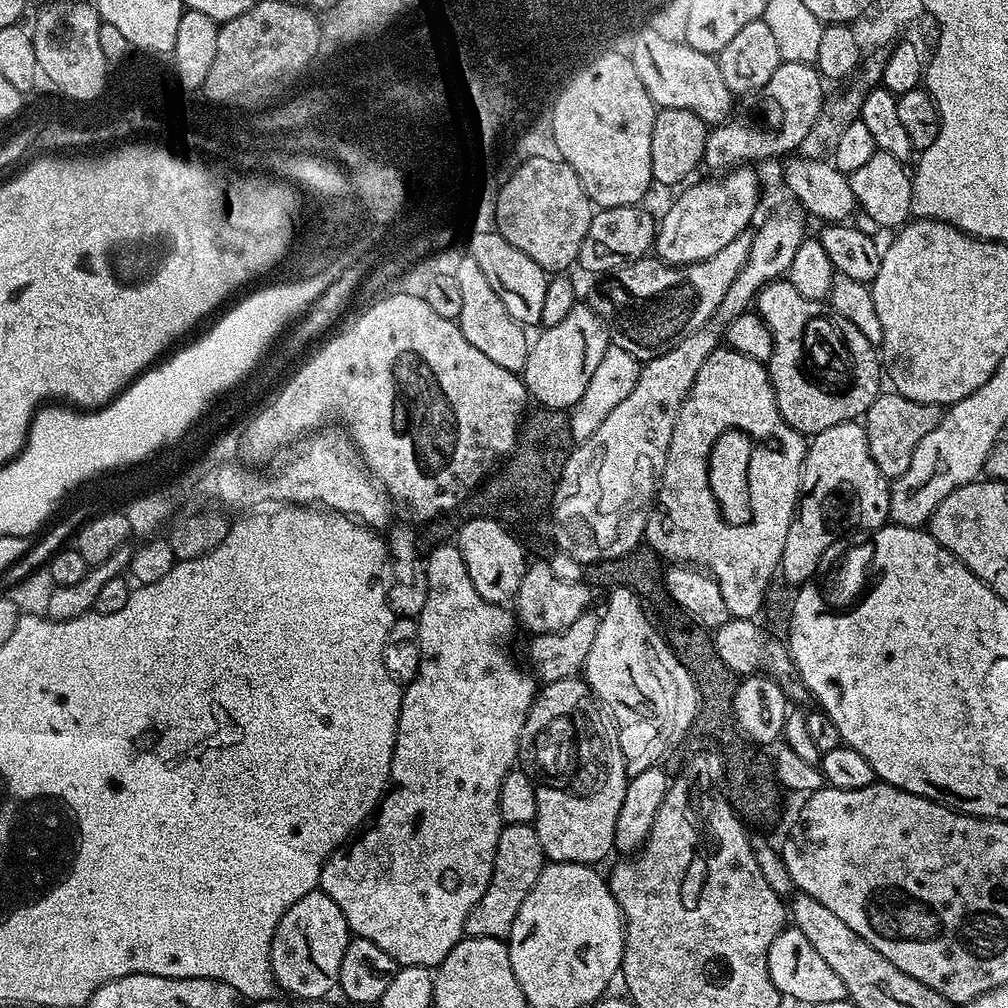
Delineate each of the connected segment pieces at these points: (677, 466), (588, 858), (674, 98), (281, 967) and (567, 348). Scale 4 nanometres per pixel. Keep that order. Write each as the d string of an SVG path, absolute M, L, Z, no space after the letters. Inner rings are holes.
M721 346L713 350L702 362L702 370L698 370L698 378L694 378L694 386L690 386L688 397L682 402L678 410L678 418L674 422L674 434L670 438L668 457L664 473L660 475L660 487L656 493L654 507L648 513L644 540L657 556L668 562L691 564L703 571L709 572L718 582L718 590L722 590L722 599L726 601L729 617L737 620L751 620L759 617L760 607L765 607L768 589L773 587L772 575L777 575L782 558L782 546L786 546L786 538L756 538L756 528L734 528L724 526L716 514L714 500L708 492L706 484L706 454L714 440L714 436L724 426L744 426L746 430L770 436L774 434L784 448L798 452L804 456L806 451L805 437L791 428L782 418L776 405L772 380L768 376L768 369L763 363L746 354L738 354L734 349Z
M620 752L612 755L612 780L608 780L608 788L600 792L593 800L572 800L572 796L560 796L560 792L544 792L537 787L538 810L534 827L538 834L538 842L542 842L542 850L549 861L561 864L599 865L599 860L613 851L616 839L614 830L618 822L618 810L622 810L622 798L626 798L626 786L630 777L628 767L624 764L624 755Z
M645 30L637 34L630 59L657 107L690 110L709 126L723 124L733 115L734 94L723 81L720 63L711 53L694 50L684 40L671 41Z
M317 890L306 894L306 898L298 898L298 902L282 914L282 922L278 922L278 930L274 930L270 962L277 985L297 996L300 1002L325 999L328 991L340 983L342 954L346 954L349 939L348 923L342 910L338 910L326 893Z
M577 303L576 307L558 322L558 326L550 326L541 331L541 336L531 341L526 358L526 366L522 373L524 386L529 397L537 400L544 410L571 410L586 394L590 386L590 378L594 378L594 370L598 370L598 362L602 362L602 354L606 354L610 343L610 332L605 321L597 314L595 307Z

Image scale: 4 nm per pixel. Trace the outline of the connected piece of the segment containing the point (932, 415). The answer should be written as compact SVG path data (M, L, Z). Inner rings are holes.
M895 390L881 391L862 417L864 433L870 446L870 458L874 458L878 470L882 470L882 474L889 478L906 474L918 442L922 442L922 438L926 438L926 434L938 426L941 415L941 405L914 402Z

